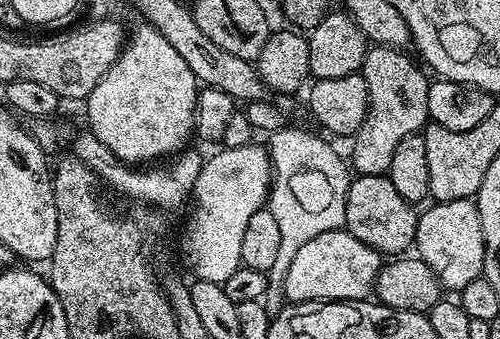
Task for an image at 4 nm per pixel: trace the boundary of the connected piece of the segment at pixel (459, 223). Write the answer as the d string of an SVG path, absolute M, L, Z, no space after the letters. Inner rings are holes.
M473 199L434 202L417 217L416 254L430 267L446 292L460 293L463 285L482 278L484 233L482 212Z

